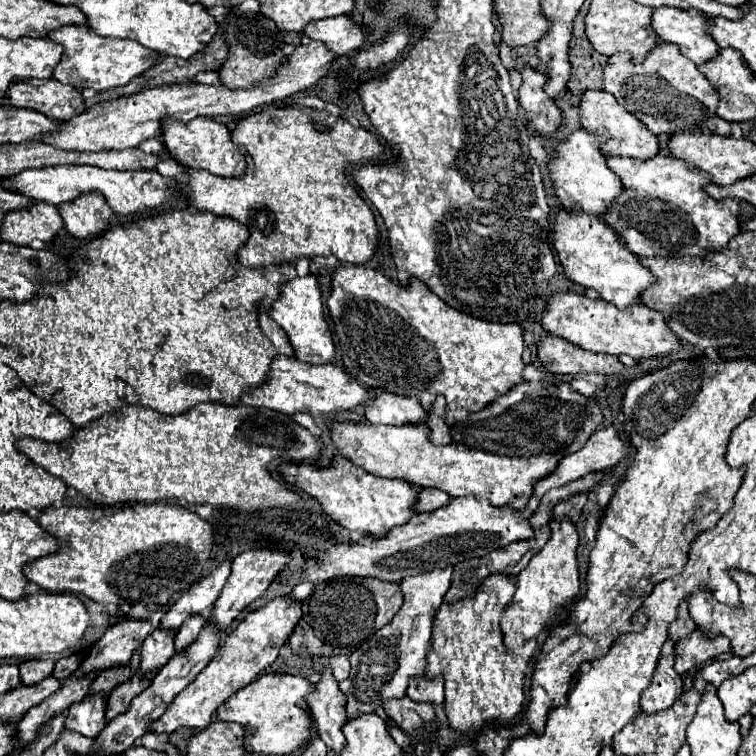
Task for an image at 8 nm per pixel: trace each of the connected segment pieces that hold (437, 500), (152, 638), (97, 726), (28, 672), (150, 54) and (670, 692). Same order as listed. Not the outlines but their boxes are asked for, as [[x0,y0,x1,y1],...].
[[413,487,449,513],[141,629,175,671],[65,695,107,737],[19,659,55,685],[47,25,157,91],[641,639,683,713]]

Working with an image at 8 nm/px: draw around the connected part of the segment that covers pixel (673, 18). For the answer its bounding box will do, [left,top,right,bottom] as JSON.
[651,7,717,65]

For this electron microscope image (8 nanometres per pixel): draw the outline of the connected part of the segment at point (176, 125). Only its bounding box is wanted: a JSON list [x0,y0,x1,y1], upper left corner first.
[161,117,245,177]

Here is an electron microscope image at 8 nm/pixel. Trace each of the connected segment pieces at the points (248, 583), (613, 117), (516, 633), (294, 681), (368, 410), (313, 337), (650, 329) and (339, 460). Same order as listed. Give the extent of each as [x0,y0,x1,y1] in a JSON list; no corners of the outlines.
[[213,549,289,629],[579,89,659,159],[501,517,579,645],[219,673,315,755],[365,391,427,425],[269,275,335,363],[541,293,681,359],[277,457,415,537]]

